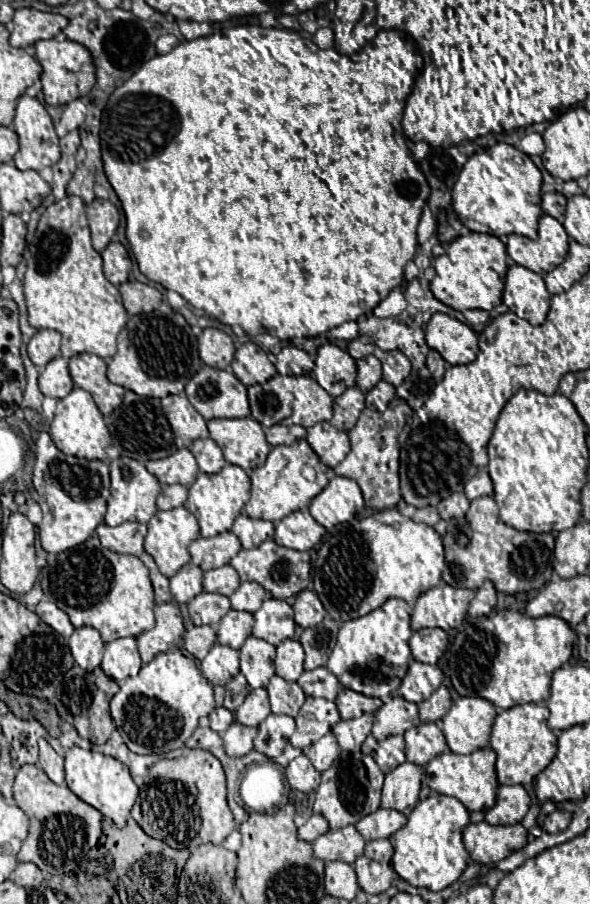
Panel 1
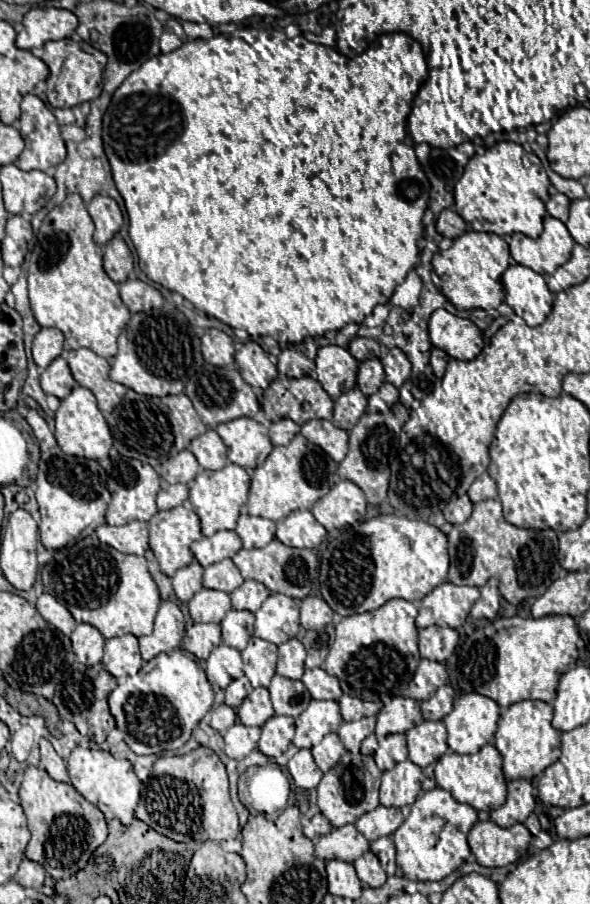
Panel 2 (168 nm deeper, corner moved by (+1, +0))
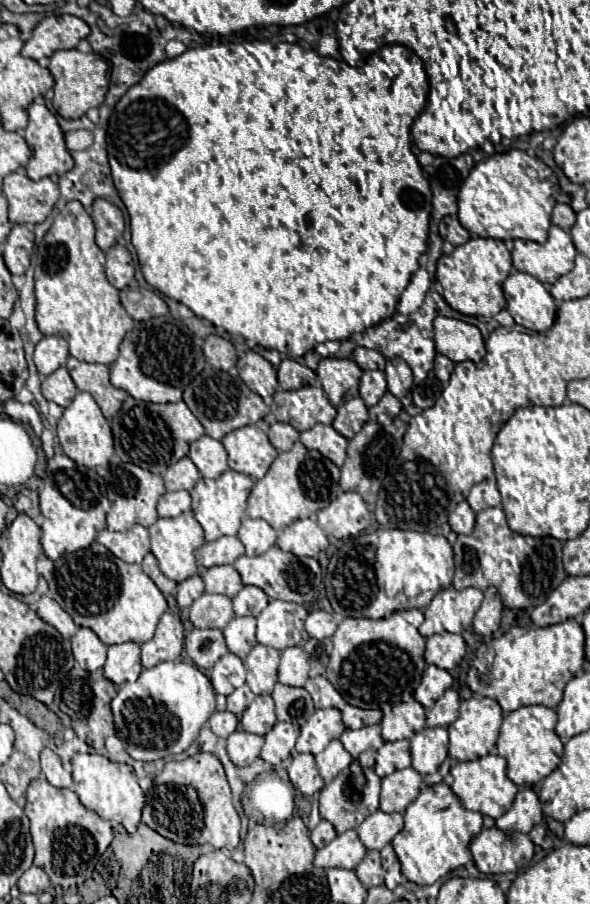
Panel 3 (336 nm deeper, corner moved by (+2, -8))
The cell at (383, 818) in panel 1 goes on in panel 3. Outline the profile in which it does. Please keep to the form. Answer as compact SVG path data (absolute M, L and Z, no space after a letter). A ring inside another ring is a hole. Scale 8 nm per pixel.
M382 810L368 816L358 828L358 838L368 850L382 850L404 828L400 814L386 814Z

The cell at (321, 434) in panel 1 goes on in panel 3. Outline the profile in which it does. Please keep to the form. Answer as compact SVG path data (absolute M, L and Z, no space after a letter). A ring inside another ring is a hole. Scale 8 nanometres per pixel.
M316 424L314 428L310 428L310 430L306 430L306 432L300 434L300 442L308 450L318 450L322 456L326 456L328 460L332 460L338 468L346 460L348 440L344 436L340 436L332 426Z

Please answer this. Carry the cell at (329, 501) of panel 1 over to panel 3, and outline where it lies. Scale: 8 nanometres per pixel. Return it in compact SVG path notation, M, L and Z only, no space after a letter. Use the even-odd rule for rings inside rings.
M342 492L318 512L318 526L336 538L358 536L370 526L370 510L356 492Z

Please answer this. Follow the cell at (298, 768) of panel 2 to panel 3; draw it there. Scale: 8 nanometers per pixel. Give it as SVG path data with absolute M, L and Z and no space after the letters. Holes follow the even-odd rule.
M296 754L292 764L288 766L288 774L294 788L300 790L304 796L312 796L320 792L324 786L324 780L316 770L312 754Z

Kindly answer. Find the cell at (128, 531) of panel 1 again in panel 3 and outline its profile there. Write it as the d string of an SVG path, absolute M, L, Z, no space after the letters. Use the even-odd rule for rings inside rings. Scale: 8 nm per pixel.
M132 526L124 532L102 530L98 534L98 542L104 544L114 556L130 564L140 564L142 558L150 552L150 536L144 526Z

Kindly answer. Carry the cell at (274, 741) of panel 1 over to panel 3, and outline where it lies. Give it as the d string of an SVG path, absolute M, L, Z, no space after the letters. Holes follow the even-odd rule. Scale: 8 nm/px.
M278 722L266 736L260 758L278 766L282 764L294 750L294 742L298 738L298 728L290 722Z

